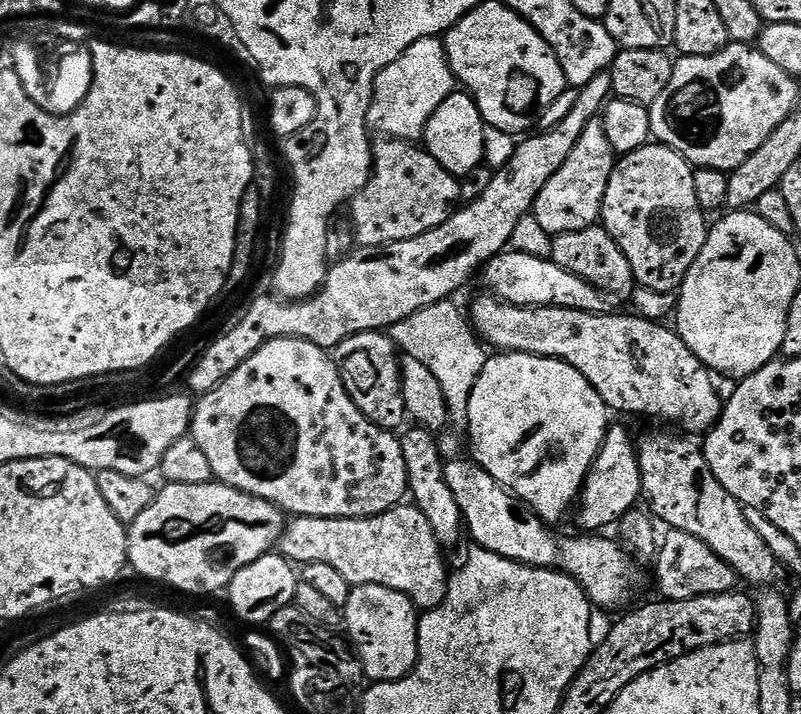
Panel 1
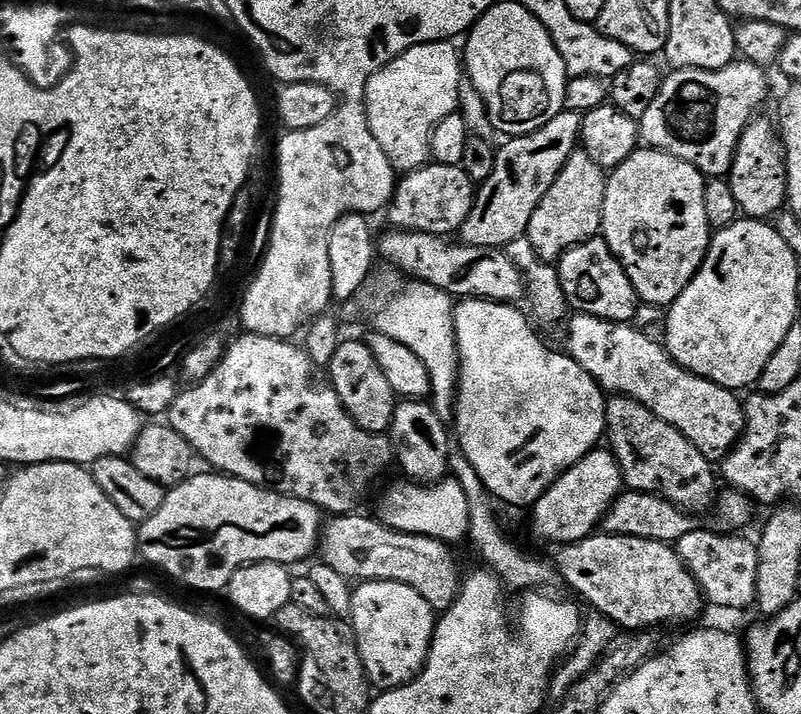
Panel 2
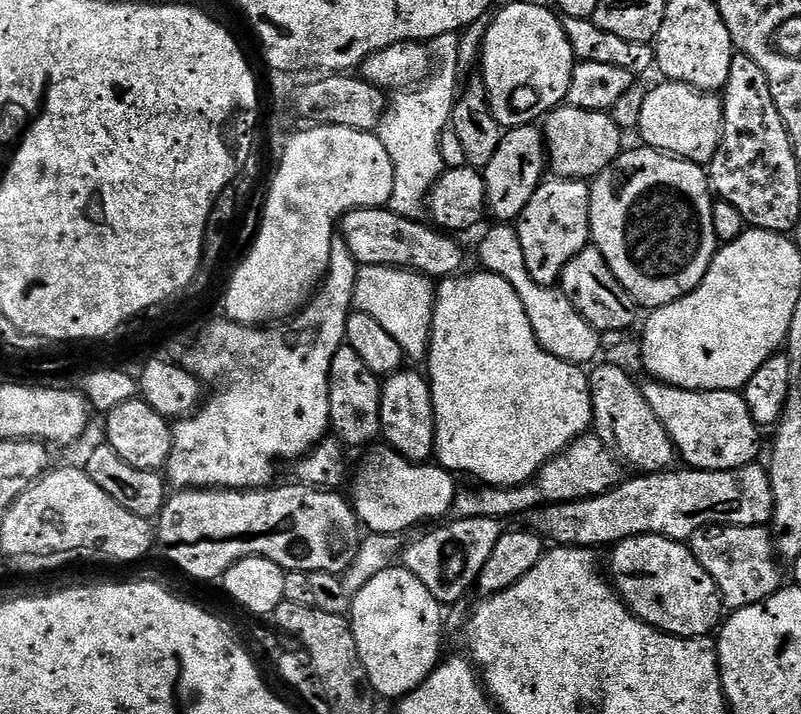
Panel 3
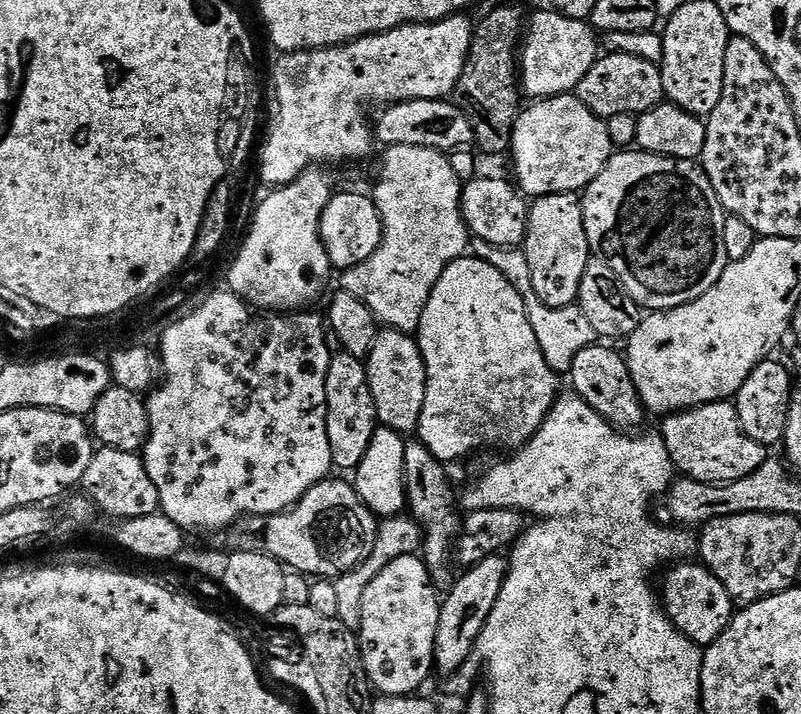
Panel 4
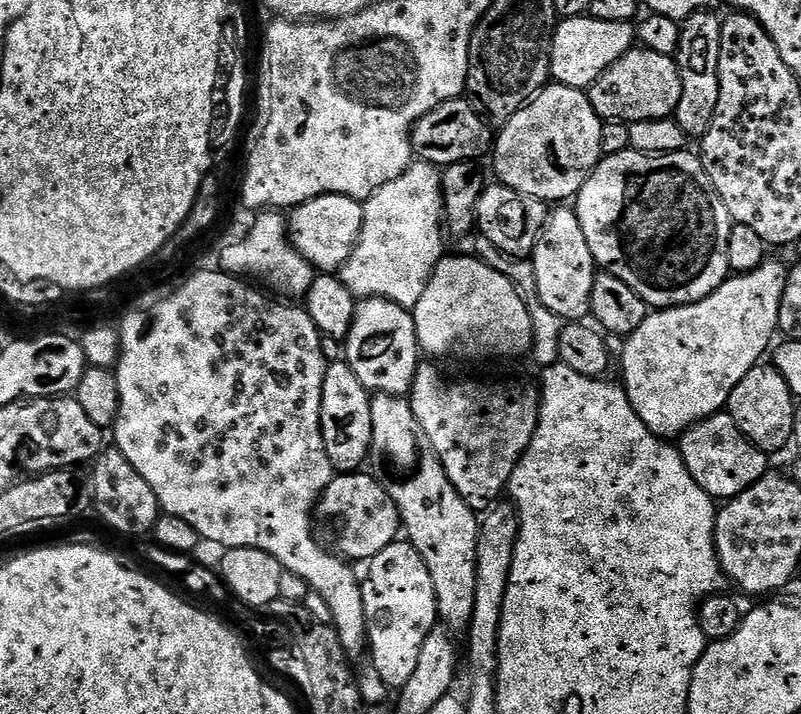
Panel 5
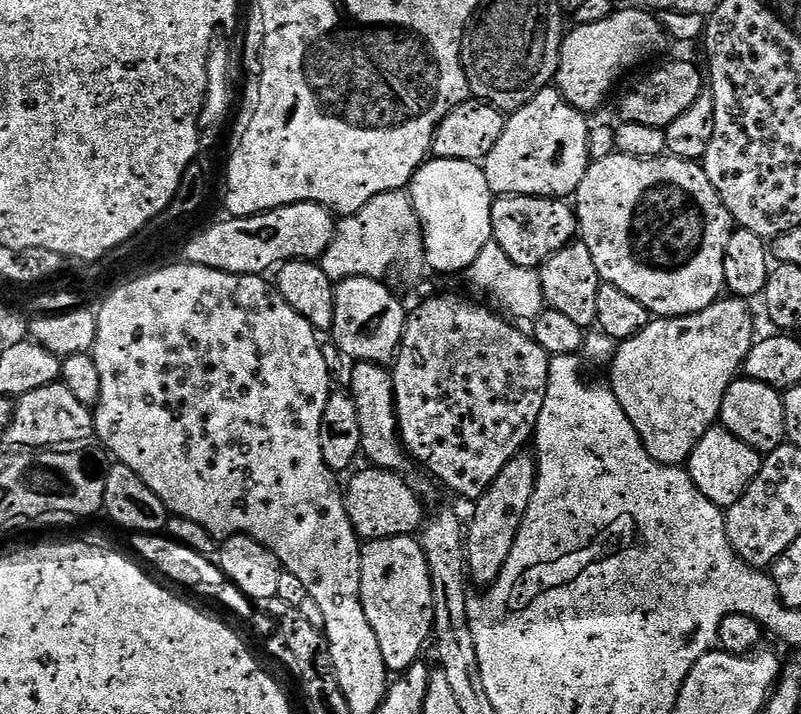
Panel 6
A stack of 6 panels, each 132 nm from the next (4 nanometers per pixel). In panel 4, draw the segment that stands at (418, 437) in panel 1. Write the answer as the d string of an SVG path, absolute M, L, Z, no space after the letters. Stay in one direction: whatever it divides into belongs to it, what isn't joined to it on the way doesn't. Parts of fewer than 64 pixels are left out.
M377 331L366 363L377 421L393 432L415 433L419 429L422 406L426 402L426 366L419 343L407 332Z

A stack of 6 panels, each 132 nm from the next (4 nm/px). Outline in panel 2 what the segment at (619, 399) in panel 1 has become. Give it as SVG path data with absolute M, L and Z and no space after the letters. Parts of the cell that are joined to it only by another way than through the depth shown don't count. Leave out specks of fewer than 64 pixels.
M576 314L567 321L567 328L566 351L568 355L574 362L578 362L578 366L582 366L582 370L586 370L586 374L595 378L596 383L605 393L628 396L640 404L645 404L654 415L662 418L662 422L670 422L670 426L674 426L686 438L690 438L690 442L694 442L694 446L702 450L707 460L720 462L732 453L733 446L739 442L744 432L744 405L741 397L736 397L739 395L733 389L718 386L678 366L678 362L674 362L674 358L659 339L651 340L648 337L651 335L647 331L631 323L619 324L602 318Z

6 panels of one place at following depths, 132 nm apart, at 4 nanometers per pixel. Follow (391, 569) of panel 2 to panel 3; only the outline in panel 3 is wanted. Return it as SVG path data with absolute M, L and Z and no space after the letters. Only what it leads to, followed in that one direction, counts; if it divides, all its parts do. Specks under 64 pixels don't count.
M494 516L449 519L433 527L436 529L426 533L421 540L416 540L413 544L411 541L403 549L402 567L410 570L410 574L414 574L414 578L418 578L418 582L422 582L422 586L426 586L430 594L434 594L441 606L456 604L468 591L473 591L482 568L490 561L495 544L506 531L505 525L500 524L503 523Z

